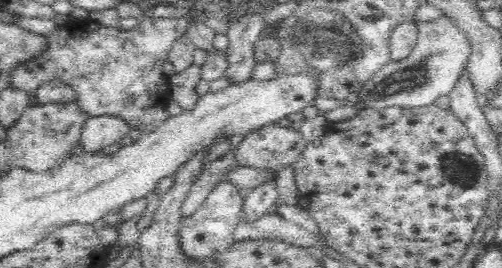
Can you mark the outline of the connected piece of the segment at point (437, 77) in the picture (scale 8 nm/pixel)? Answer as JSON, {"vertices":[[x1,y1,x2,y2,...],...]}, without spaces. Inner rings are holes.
{"vertices":[[441,16,427,22,415,22,417,27,416,47,406,58,390,61,359,90,358,106,361,109,380,111,390,106,419,108,433,104,437,98,447,96,458,82,464,65,468,63,469,43,463,32]]}

